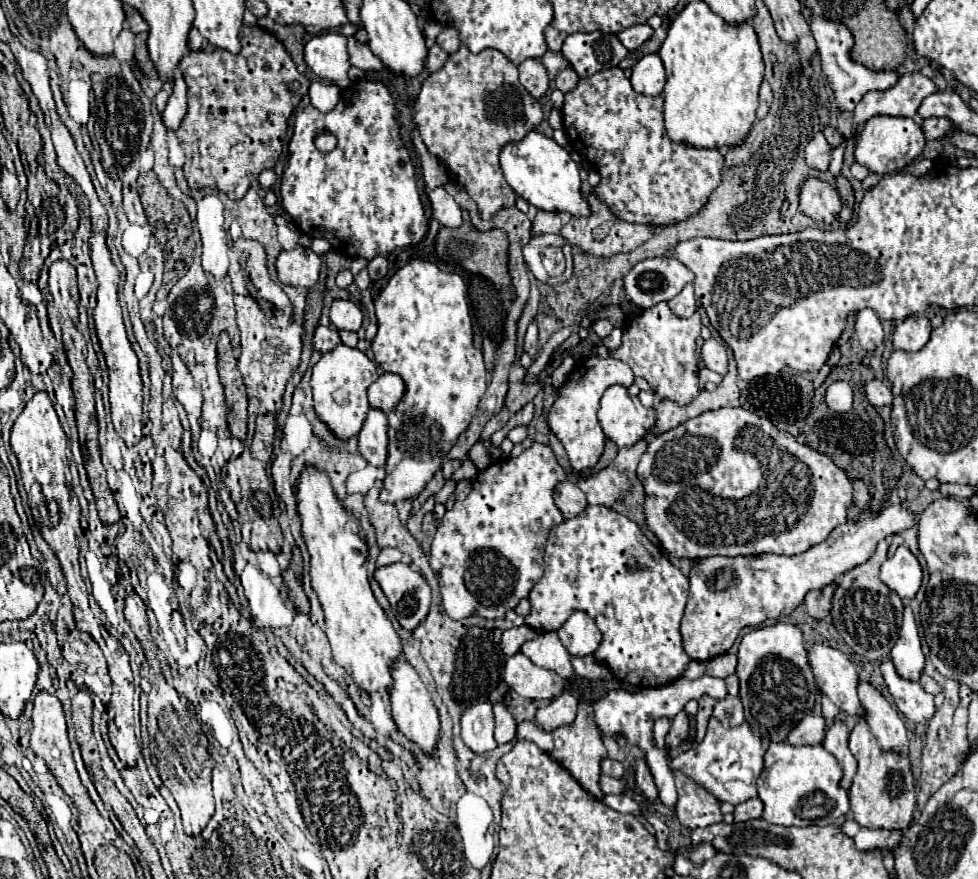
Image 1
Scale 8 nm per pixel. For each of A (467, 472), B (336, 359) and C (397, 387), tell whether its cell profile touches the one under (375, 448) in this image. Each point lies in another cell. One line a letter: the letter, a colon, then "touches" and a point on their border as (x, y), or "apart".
A: apart
B: touches (363, 421)
C: touches (378, 409)

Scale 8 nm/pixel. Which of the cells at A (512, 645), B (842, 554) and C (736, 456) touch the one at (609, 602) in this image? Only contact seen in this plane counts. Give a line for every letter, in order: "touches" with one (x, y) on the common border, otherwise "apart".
A: touches (531, 627)
B: touches (682, 618)
C: touches (663, 549)

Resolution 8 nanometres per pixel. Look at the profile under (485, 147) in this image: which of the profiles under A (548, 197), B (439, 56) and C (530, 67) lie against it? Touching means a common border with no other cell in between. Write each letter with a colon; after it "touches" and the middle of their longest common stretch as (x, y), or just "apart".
A: touches (500, 164)
B: touches (442, 66)
C: touches (524, 86)

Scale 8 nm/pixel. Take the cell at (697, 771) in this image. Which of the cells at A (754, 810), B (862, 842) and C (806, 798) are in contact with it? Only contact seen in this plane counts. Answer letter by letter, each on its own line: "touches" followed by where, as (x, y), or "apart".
A: touches (745, 801)
B: apart
C: touches (760, 773)

